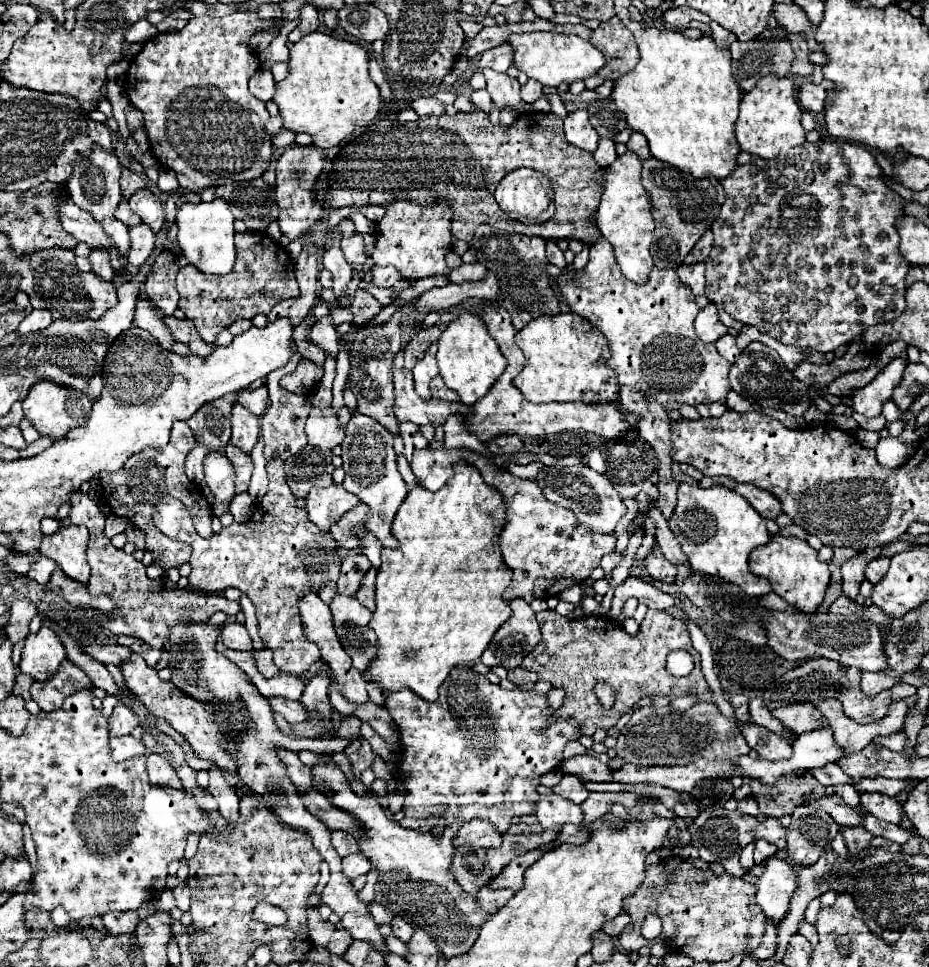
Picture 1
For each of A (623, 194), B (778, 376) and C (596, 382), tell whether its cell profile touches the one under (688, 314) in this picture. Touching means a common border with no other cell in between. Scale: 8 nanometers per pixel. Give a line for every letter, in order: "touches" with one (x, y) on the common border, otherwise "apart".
A: touches (620, 267)
B: touches (728, 376)
C: touches (604, 336)

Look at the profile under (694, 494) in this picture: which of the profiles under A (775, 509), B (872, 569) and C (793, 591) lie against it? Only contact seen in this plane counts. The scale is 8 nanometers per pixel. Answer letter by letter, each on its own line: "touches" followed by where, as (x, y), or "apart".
A: touches (749, 503)
B: apart
C: touches (753, 572)

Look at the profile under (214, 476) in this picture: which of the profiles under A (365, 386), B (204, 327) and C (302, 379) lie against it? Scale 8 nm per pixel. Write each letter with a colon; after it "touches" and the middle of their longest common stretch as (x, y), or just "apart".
A: apart
B: apart
C: apart

